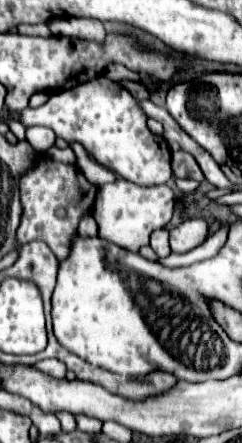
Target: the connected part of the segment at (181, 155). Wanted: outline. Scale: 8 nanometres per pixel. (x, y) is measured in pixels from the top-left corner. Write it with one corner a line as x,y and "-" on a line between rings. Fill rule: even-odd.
178,150
172,154
172,170
174,170
176,178
190,178
196,182
204,180
204,174
202,174
196,158
184,150

